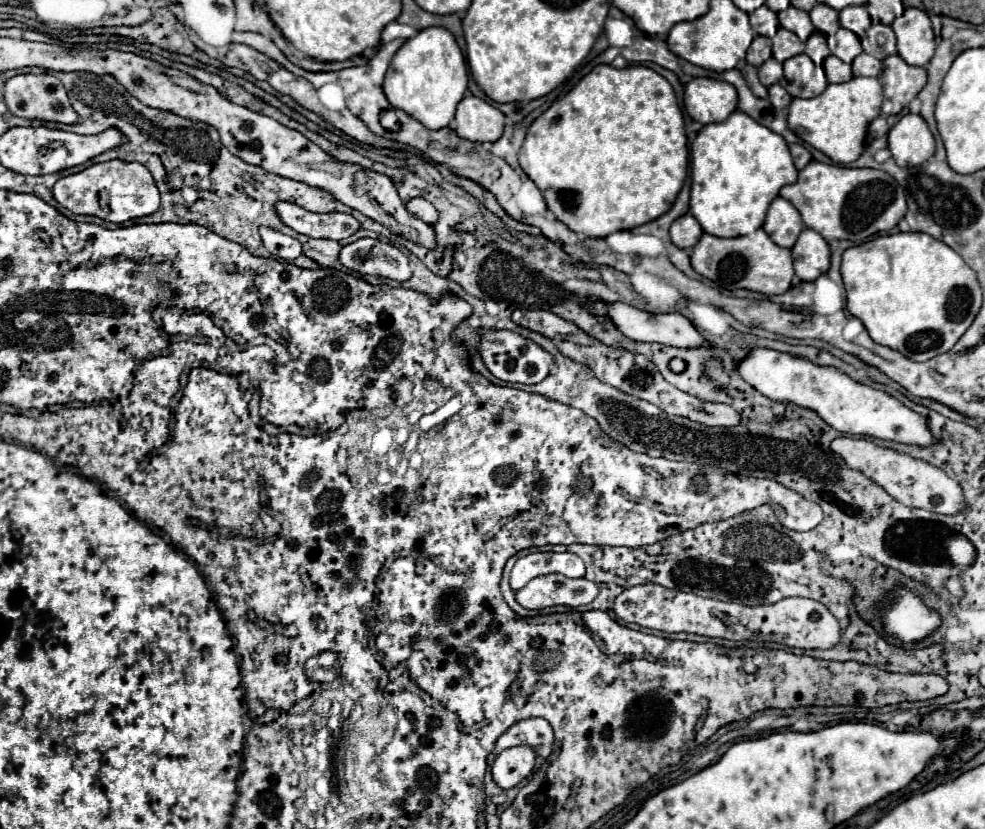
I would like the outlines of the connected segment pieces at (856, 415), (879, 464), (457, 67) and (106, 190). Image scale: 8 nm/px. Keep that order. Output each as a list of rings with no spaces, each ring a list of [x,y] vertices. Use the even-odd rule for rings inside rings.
[[[752,349],[752,353],[738,367],[744,381],[756,387],[770,399],[790,401],[800,407],[814,409],[830,427],[840,433],[854,435],[870,435],[876,439],[894,439],[900,443],[912,445],[932,445],[936,439],[930,435],[926,419],[898,399],[886,395],[884,391],[876,391],[862,383],[852,381],[848,375],[836,371],[834,367],[820,367],[810,363],[808,359],[772,351],[772,349]]]
[[[838,437],[832,441],[832,451],[838,453],[852,469],[860,469],[864,475],[868,475],[872,481],[880,483],[894,499],[908,507],[918,507],[918,509],[928,509],[934,513],[944,513],[944,515],[956,515],[966,511],[966,503],[960,491],[960,483],[942,469],[914,459],[910,455],[898,453],[888,447],[880,447],[868,439],[850,439],[850,437]]]
[[[428,27],[416,37],[408,39],[394,55],[386,79],[384,93],[392,107],[406,111],[410,117],[418,119],[424,127],[436,131],[448,127],[454,119],[456,105],[462,101],[468,89],[468,67],[466,59],[444,27]]]
[[[106,161],[86,167],[80,173],[62,177],[54,187],[54,199],[76,215],[96,215],[110,223],[126,223],[144,215],[152,215],[160,207],[160,193],[152,173],[138,161]]]

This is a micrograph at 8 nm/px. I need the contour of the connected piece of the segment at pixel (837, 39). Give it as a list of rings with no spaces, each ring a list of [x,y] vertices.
[[[842,27],[836,31],[836,35],[827,38],[827,44],[832,55],[842,59],[844,63],[852,63],[862,53],[858,35],[852,35],[852,31],[842,29]]]

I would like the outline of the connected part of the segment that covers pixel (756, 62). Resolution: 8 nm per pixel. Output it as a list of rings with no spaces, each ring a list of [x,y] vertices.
[[[756,37],[752,41],[752,47],[746,53],[746,61],[754,67],[760,67],[766,59],[772,57],[772,43],[768,37]]]

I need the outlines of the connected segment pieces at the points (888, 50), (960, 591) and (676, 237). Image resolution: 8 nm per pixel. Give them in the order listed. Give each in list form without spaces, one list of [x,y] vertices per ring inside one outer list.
[[[882,23],[868,27],[868,54],[878,59],[886,59],[888,55],[894,53],[896,53],[896,35],[892,27]]]
[[[954,575],[954,577],[948,577],[944,581],[944,589],[952,595],[952,597],[964,597],[964,587],[962,587],[962,577],[960,575]]]
[[[686,213],[672,223],[670,237],[676,247],[690,251],[698,243],[698,239],[702,237],[702,227],[690,213]]]

